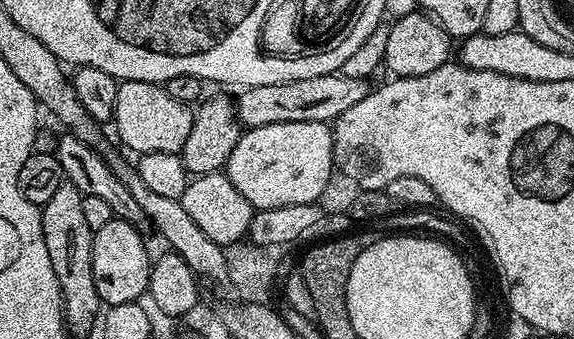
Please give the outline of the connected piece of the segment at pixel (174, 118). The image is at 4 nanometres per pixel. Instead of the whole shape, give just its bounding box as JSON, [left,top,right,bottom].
[114,80,193,154]

